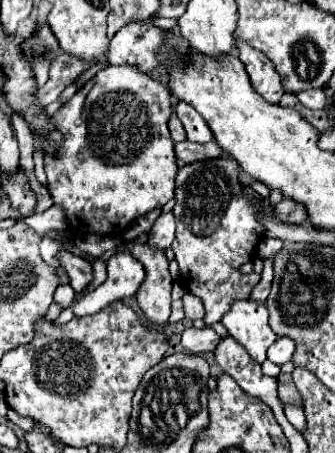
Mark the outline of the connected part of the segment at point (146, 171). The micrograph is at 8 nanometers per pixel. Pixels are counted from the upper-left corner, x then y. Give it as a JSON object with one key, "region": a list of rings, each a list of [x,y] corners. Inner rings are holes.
{"region":[[[108,66],[100,72],[96,72],[96,76],[92,78],[92,88],[90,88],[90,80],[74,94],[72,100],[68,100],[50,120],[54,122],[54,128],[62,134],[62,142],[58,144],[48,144],[48,150],[44,152],[44,170],[48,174],[48,192],[54,200],[56,206],[60,206],[66,212],[66,220],[68,220],[68,234],[72,238],[84,238],[88,234],[98,234],[98,236],[108,236],[108,234],[122,234],[136,218],[162,208],[168,200],[172,200],[172,190],[174,190],[174,178],[176,178],[176,156],[174,156],[174,142],[170,138],[168,132],[168,120],[172,116],[172,102],[170,102],[172,94],[170,90],[160,84],[158,80],[150,78],[148,74],[140,72],[136,66]]]}

